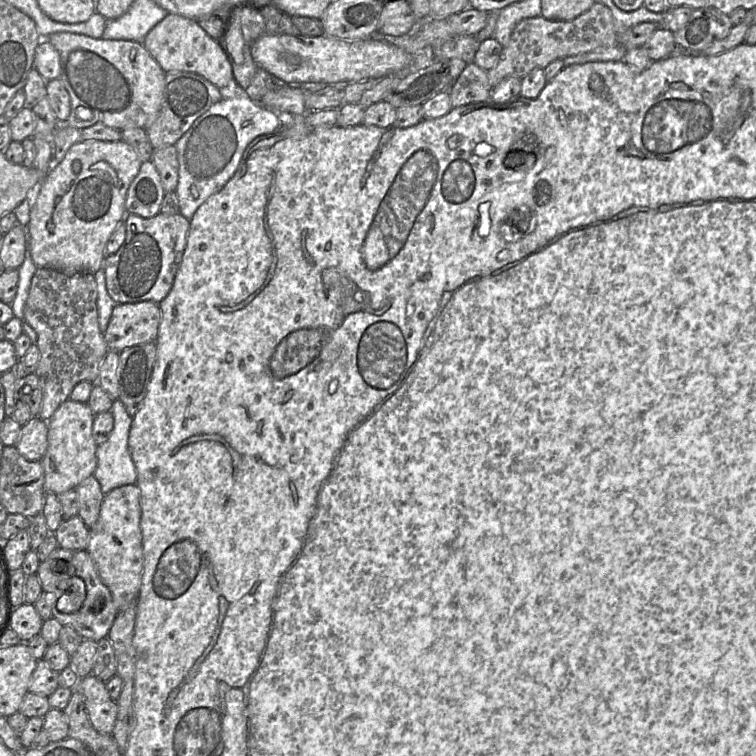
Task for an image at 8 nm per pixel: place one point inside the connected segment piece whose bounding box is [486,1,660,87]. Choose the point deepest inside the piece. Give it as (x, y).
(534, 42)

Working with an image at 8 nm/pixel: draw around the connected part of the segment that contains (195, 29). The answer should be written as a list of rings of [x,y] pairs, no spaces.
[[[168,13],[145,36],[143,45],[165,73],[171,71],[194,72],[218,88],[226,86],[233,78],[232,65],[220,42],[209,36],[197,20]]]

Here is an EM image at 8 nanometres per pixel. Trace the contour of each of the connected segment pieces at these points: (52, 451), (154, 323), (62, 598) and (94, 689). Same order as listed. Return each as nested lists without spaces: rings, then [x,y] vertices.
[[[67,399],[54,412],[48,423],[48,447],[41,462],[44,467],[45,493],[60,494],[76,487],[94,474],[97,467],[97,443],[93,437],[95,414],[88,403]]]
[[[153,301],[137,303],[117,303],[113,308],[104,338],[109,350],[121,352],[122,350],[149,342],[155,342],[161,320],[159,305]]]
[[[57,547],[45,561],[40,562],[36,574],[43,591],[49,593],[52,617],[63,626],[72,627],[83,639],[108,639],[117,608],[87,550]]]
[[[90,674],[80,678],[73,690],[83,695],[92,726],[100,733],[112,734],[117,719],[117,703],[106,688],[106,682]]]

